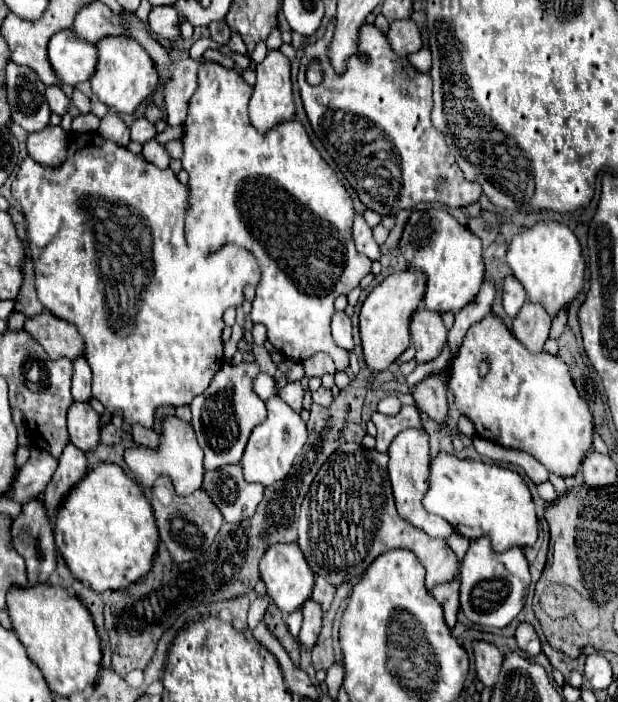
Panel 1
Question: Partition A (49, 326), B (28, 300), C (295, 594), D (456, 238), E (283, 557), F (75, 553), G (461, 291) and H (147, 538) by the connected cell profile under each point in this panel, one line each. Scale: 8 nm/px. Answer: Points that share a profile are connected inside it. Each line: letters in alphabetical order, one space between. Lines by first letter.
A
B
C E
D G
F H

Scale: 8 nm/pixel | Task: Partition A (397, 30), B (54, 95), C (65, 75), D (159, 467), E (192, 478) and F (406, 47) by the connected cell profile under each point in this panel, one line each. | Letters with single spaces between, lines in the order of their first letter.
A F
B
C
D E

